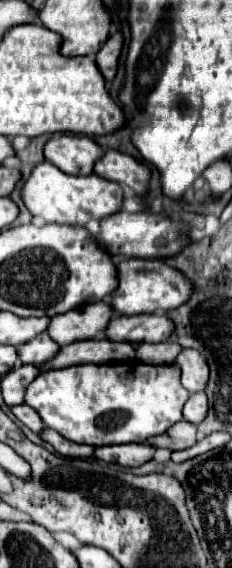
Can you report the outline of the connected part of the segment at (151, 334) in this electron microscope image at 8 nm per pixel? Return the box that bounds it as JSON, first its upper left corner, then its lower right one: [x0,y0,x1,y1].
[104,315,172,343]

